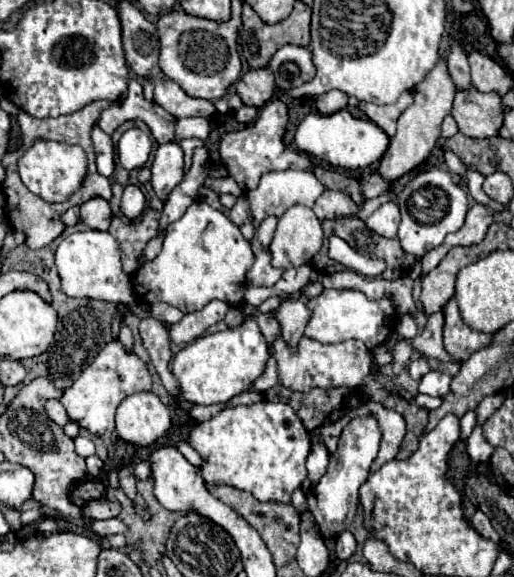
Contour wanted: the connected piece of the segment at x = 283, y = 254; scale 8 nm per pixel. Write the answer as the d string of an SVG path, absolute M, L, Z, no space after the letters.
M293 205L283 213L277 225L273 243L269 245L275 267L299 267L313 259L321 249L323 229L313 209L305 205Z

